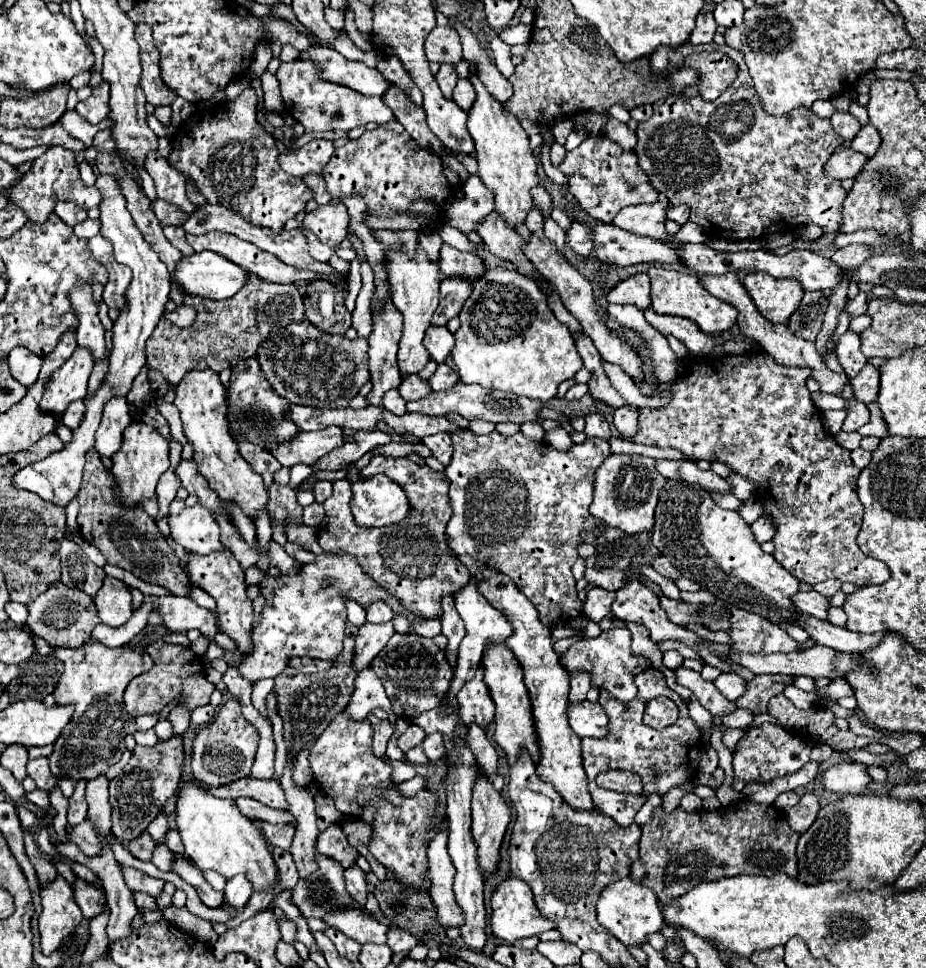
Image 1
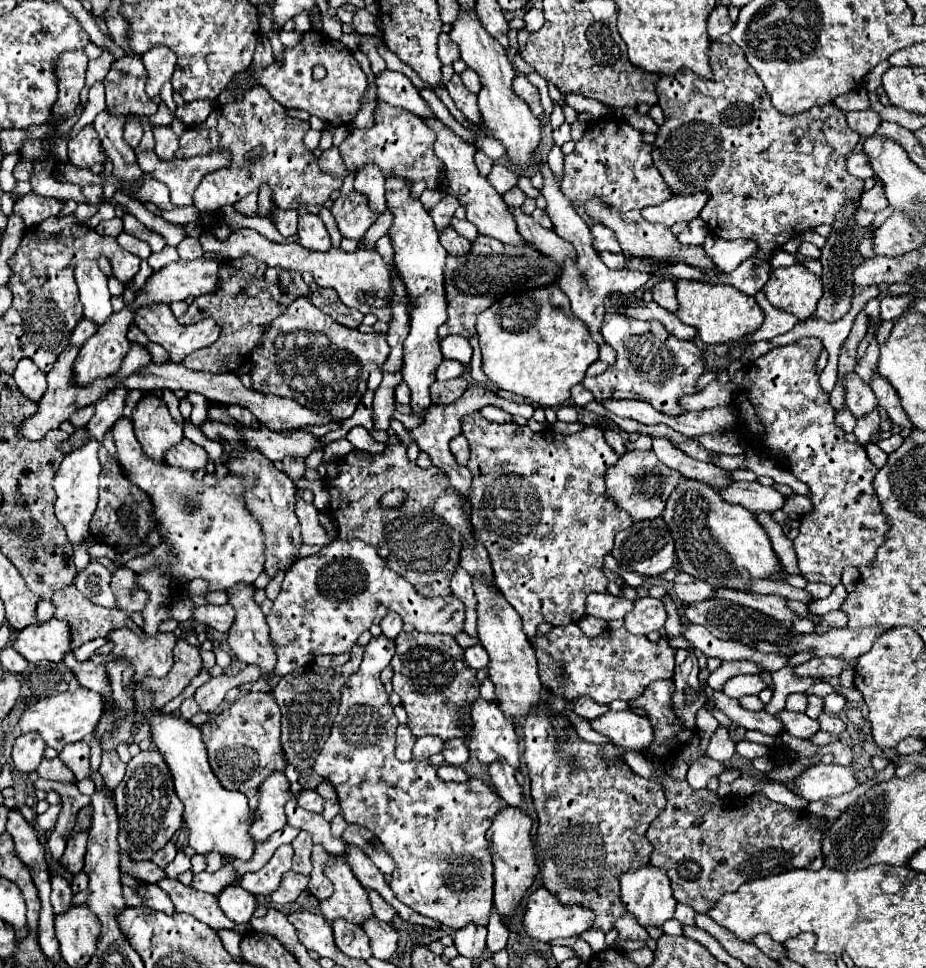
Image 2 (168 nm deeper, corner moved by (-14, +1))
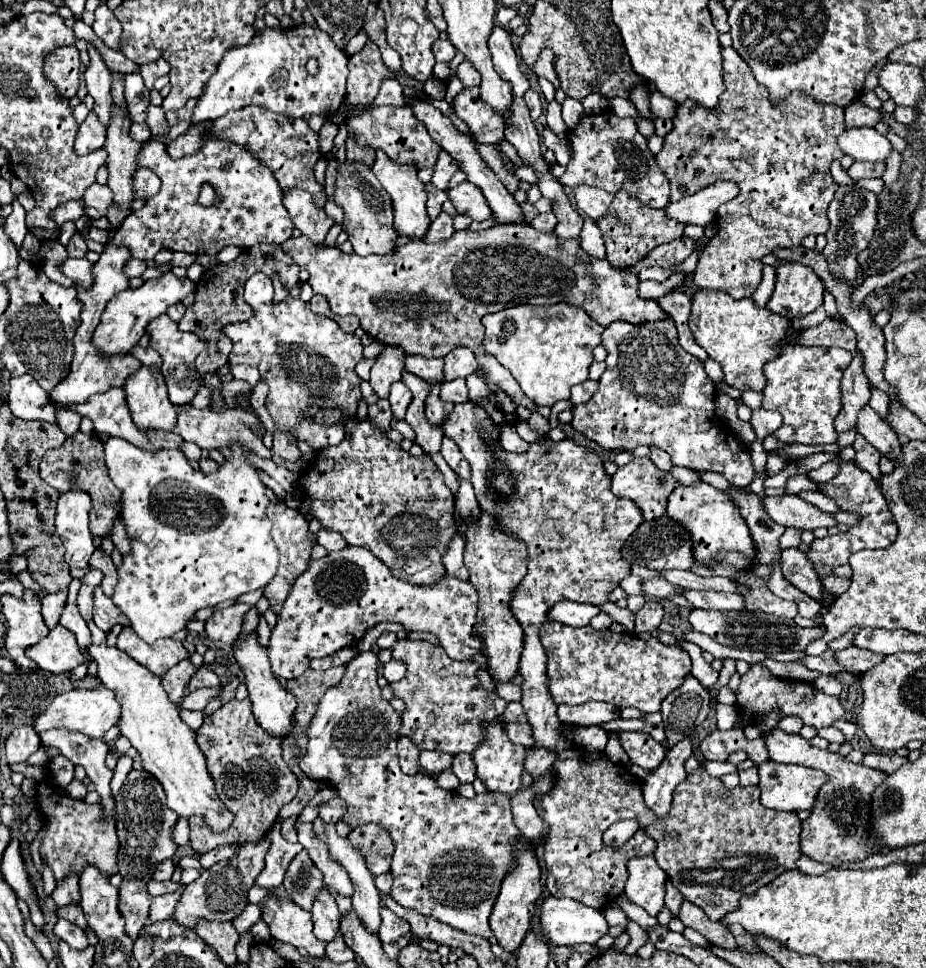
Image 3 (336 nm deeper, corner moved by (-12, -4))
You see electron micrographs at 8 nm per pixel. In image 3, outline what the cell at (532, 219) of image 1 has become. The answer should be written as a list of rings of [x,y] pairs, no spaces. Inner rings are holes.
[[[549,211],[549,213],[541,213],[537,215],[533,221],[531,221],[531,227],[537,229],[537,231],[545,231],[545,233],[551,233],[553,227],[555,227],[555,215]]]

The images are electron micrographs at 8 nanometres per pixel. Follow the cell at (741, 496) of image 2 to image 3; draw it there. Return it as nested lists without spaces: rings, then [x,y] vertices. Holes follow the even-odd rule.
[[[765,495],[763,509],[775,523],[783,527],[797,527],[801,531],[837,525],[829,513],[819,511],[815,505],[799,499],[797,495],[781,495],[781,497]]]

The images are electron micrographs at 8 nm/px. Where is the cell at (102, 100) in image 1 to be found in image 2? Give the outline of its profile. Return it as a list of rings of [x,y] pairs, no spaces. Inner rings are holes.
[[[125,56],[115,60],[103,80],[107,92],[107,110],[115,116],[155,114],[157,104],[145,94],[145,82],[147,70],[141,58]]]

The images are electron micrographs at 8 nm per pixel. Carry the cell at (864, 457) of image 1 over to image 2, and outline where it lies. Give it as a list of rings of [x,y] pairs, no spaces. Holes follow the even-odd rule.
[[[869,442],[869,444],[865,444],[865,450],[867,450],[867,456],[869,456],[869,460],[877,466],[877,468],[881,468],[883,464],[885,464],[885,460],[887,460],[887,454],[877,446],[877,444],[873,444],[873,442]]]

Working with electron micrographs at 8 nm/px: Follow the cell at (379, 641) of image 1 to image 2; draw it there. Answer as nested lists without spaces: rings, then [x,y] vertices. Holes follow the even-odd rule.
[[[383,634],[367,644],[359,670],[351,674],[341,688],[339,710],[331,724],[331,734],[321,748],[313,770],[335,786],[341,806],[339,812],[345,822],[369,828],[391,854],[397,864],[391,888],[405,906],[427,918],[439,920],[453,930],[467,924],[487,926],[487,914],[491,914],[493,906],[493,862],[485,832],[507,804],[483,780],[443,782],[437,776],[437,768],[427,760],[399,762],[395,758],[395,730],[399,722],[389,704],[383,682],[379,680],[381,670],[389,666],[393,654],[395,642]]]

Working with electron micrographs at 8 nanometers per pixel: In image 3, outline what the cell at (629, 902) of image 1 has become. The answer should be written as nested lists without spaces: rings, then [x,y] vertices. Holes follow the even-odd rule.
[[[637,857],[627,863],[627,883],[625,883],[625,895],[631,903],[643,907],[651,917],[657,917],[665,903],[665,881],[667,875],[661,871],[661,867],[655,863],[655,859],[649,857]]]

